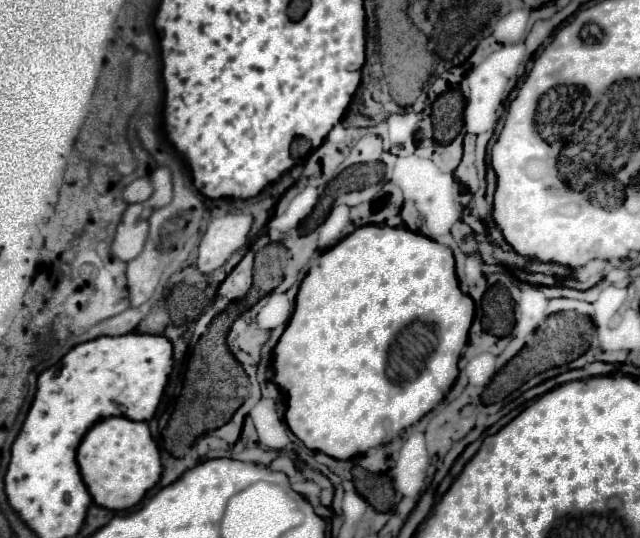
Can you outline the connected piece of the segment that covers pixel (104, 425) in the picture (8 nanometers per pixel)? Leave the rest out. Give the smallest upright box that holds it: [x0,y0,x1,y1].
[78,417,162,511]

